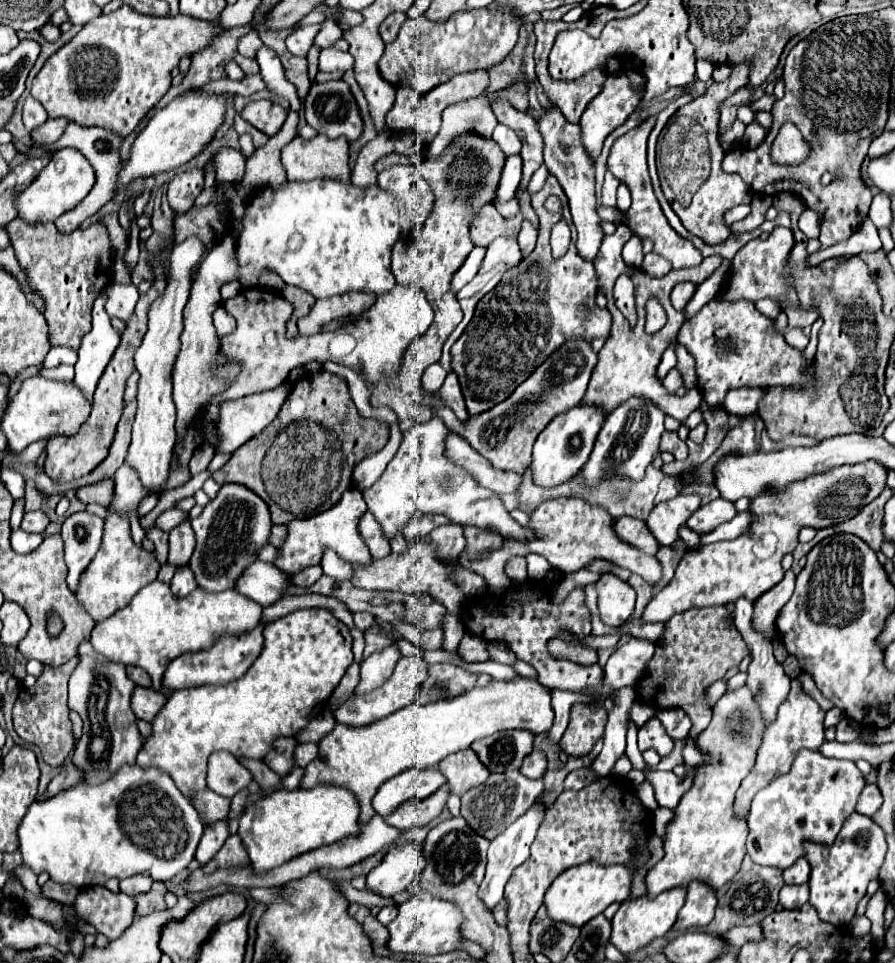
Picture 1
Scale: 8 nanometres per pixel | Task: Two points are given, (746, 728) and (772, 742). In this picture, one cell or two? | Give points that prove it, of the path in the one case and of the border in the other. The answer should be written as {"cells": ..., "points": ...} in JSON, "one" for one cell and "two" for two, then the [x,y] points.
{"cells":"two","points":[[746,815],[740,815],[734,810],[736,794],[743,779],[749,775],[751,769],[755,766],[757,751],[761,746],[766,725]]}

